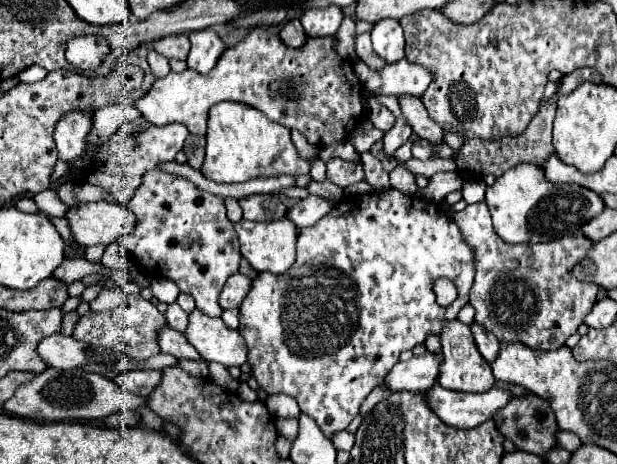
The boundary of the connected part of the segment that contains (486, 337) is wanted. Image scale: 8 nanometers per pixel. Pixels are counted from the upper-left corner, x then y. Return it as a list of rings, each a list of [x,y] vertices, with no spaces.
[[[471,324],[471,332],[473,332],[473,338],[475,338],[475,344],[479,348],[479,352],[483,354],[483,358],[493,364],[493,358],[497,358],[497,348],[499,348],[499,340],[491,334],[491,332],[485,332],[485,328],[481,328],[479,324]]]

